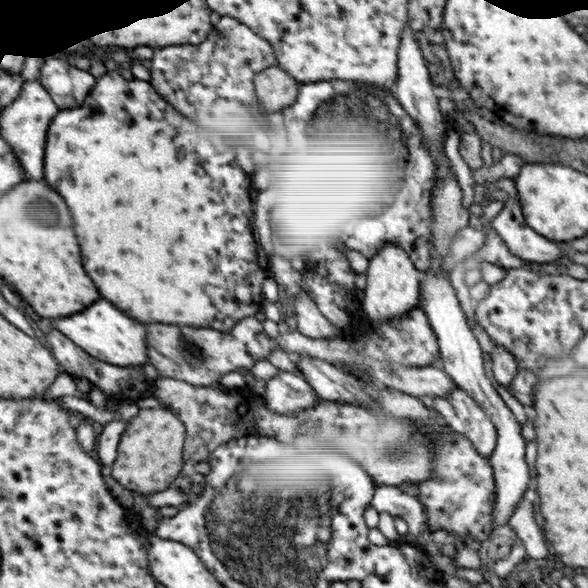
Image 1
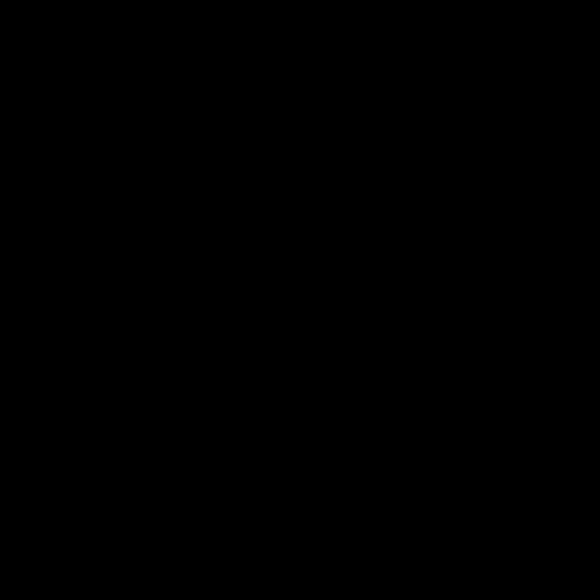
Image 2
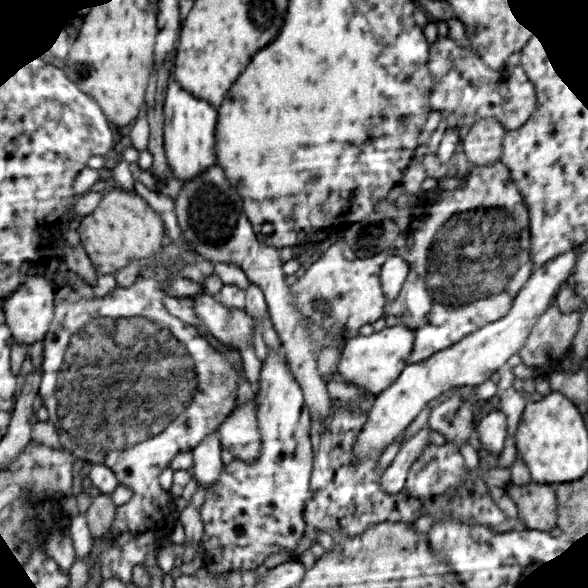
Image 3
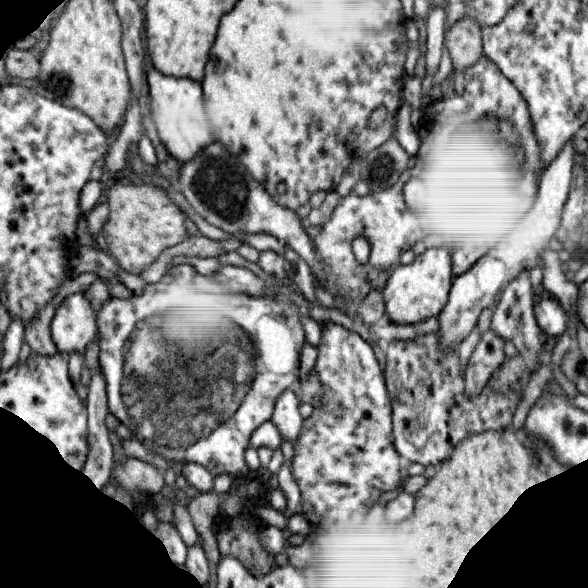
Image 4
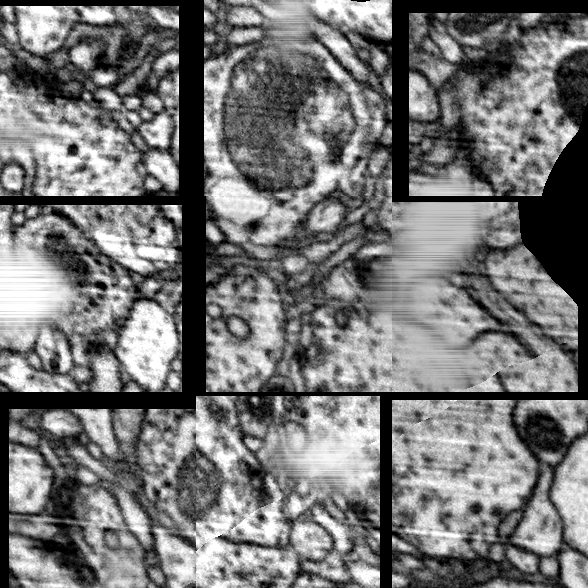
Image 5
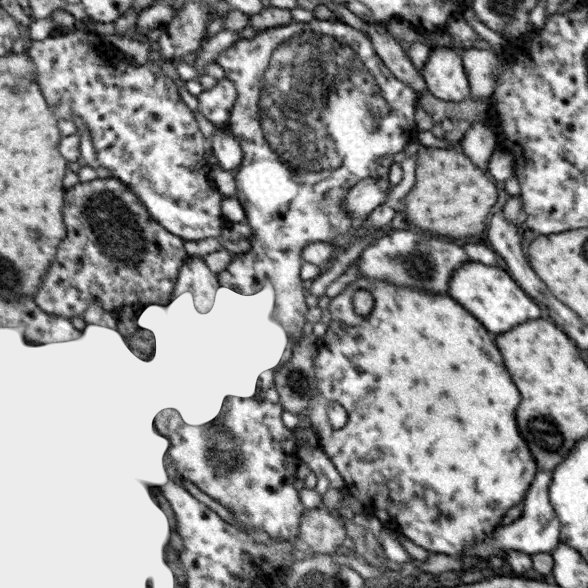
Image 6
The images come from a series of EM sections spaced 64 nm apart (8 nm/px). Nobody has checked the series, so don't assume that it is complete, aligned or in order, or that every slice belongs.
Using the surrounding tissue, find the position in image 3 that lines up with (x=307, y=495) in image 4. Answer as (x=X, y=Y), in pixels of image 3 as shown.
(x=206, y=533)

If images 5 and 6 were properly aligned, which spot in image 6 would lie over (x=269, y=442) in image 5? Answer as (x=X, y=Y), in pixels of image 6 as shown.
(x=308, y=421)

